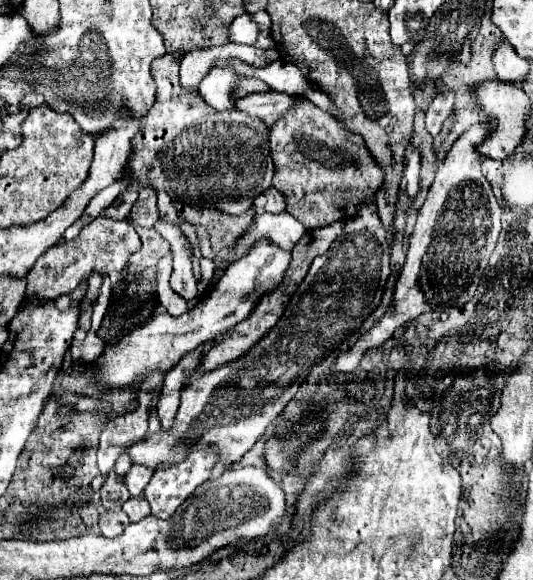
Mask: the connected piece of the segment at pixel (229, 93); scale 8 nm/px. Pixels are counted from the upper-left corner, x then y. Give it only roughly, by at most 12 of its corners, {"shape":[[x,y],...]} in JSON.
{"shape":[[214,66],[198,86],[217,111],[238,100],[240,76],[232,66]]}

